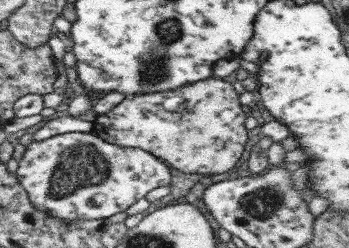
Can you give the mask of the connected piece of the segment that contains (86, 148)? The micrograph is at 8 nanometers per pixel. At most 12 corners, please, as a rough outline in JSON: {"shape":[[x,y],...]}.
{"shape":[[93,133],[27,141],[16,177],[37,210],[109,218],[171,170]]}

